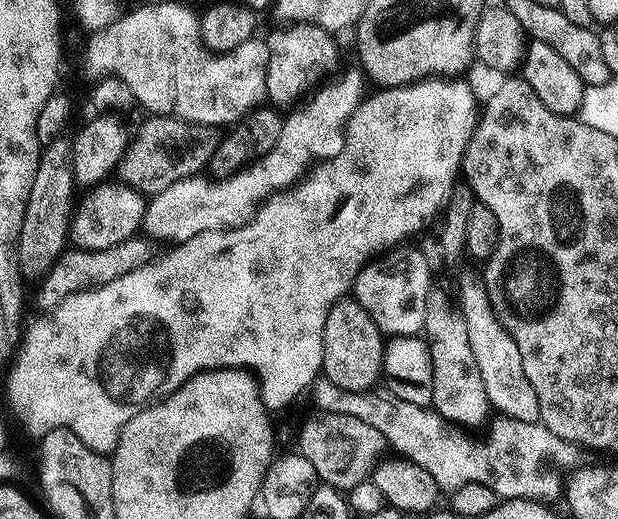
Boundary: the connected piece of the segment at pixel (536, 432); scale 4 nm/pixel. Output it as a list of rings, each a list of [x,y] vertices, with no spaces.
[[[323,375],[318,376],[311,386],[313,401],[320,412],[355,415],[355,419],[371,423],[394,454],[405,457],[411,463],[419,463],[423,471],[429,472],[438,490],[452,491],[463,487],[463,483],[483,483],[483,487],[491,487],[491,491],[495,491],[501,499],[518,497],[553,503],[549,501],[562,496],[567,474],[578,466],[578,446],[559,439],[559,435],[552,433],[540,421],[520,421],[497,415],[488,422],[485,438],[472,441],[464,428],[440,417],[436,409],[407,403],[388,391],[377,392],[347,391],[343,387],[335,387],[335,383]]]

